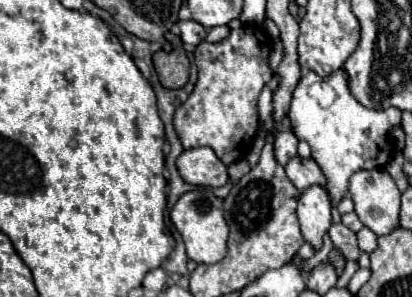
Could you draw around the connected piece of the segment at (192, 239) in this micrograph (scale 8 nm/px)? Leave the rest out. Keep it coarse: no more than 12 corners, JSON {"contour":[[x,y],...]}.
{"contour":[[209,188],[185,192],[169,212],[197,264],[227,254],[229,228]]}

